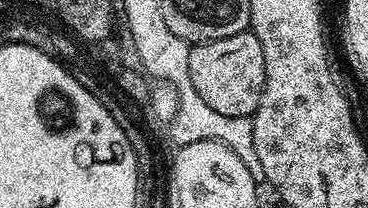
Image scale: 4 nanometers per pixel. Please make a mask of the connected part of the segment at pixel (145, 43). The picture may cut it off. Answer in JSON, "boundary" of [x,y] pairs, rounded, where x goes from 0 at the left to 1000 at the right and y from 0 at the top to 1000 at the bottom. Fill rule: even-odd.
{"boundary":[[[438,106],[427,111],[413,139],[372,139],[364,154],[361,221],[370,240],[370,288],[383,337],[402,370],[408,380],[427,375],[416,385],[438,404],[457,399],[457,409],[476,423],[481,447],[481,529],[473,538],[457,606],[462,601],[462,654],[481,678],[478,697],[497,707],[533,683],[601,683],[617,712],[628,712],[628,731],[639,731],[639,750],[649,750],[649,769],[660,769],[660,788],[671,788],[671,827],[682,827],[682,865],[693,865],[701,885],[717,880],[715,784],[704,774],[704,750],[693,731],[685,563],[641,567],[639,558],[606,558],[598,538],[584,538],[584,519],[573,519],[573,500],[554,490],[552,462],[541,462],[541,442],[530,442],[530,404],[519,404],[519,327],[514,322],[516,207],[497,197],[486,173],[476,173],[476,154],[465,154],[465,135],[454,135],[454,115]]]}

